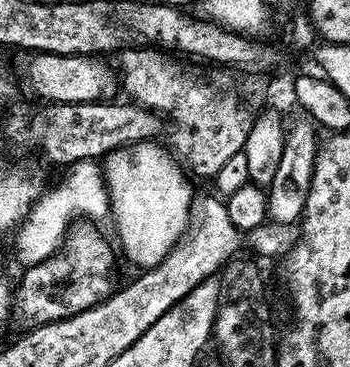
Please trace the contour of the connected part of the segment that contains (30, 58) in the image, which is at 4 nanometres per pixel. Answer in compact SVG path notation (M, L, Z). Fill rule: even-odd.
M28 52L16 66L20 82L45 103L53 102L103 102L111 99L114 70L104 63L103 57L95 54L41 54Z

